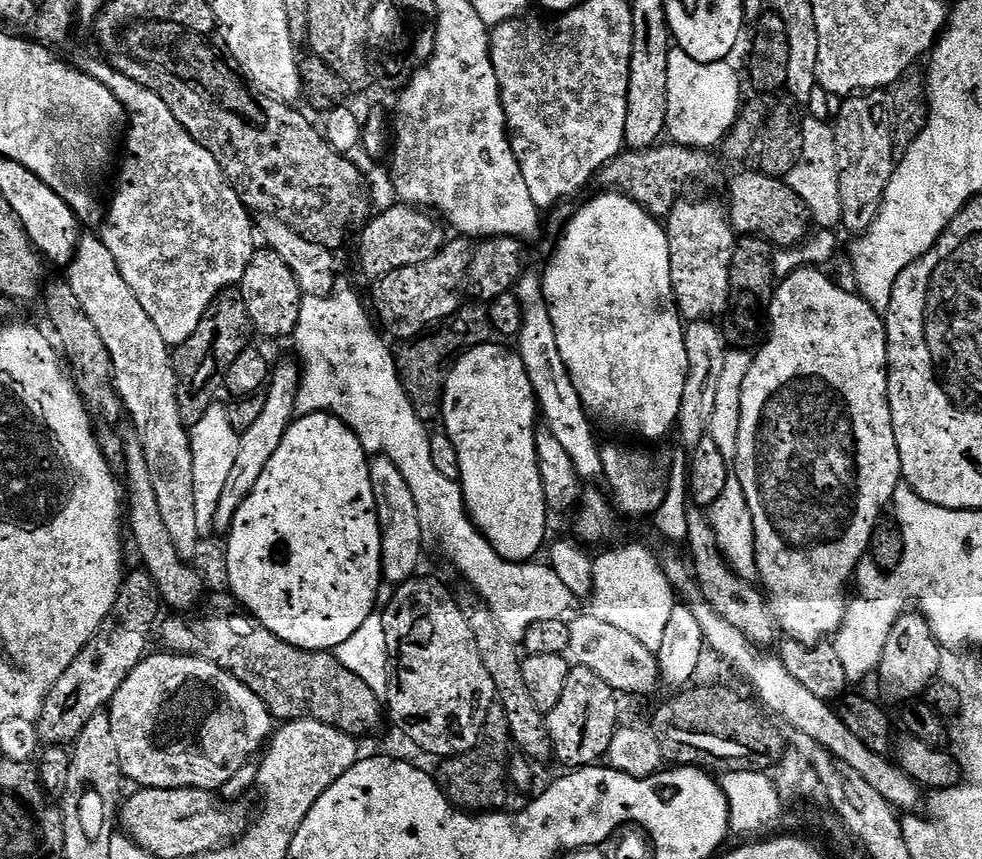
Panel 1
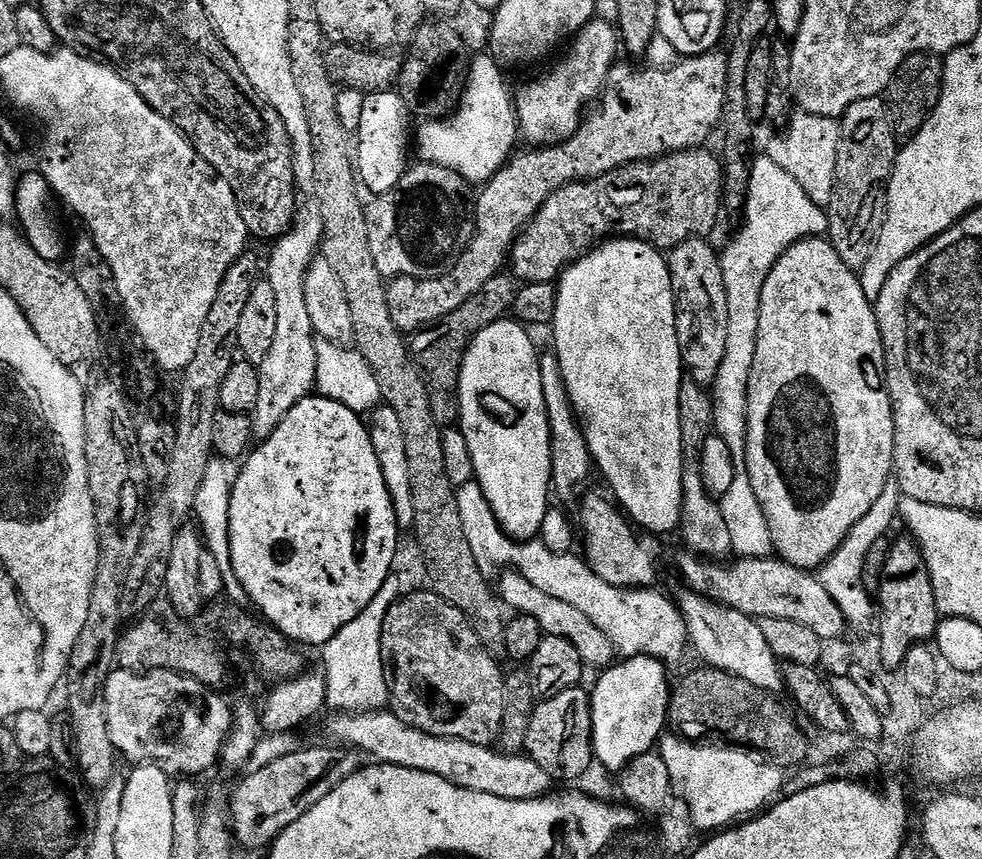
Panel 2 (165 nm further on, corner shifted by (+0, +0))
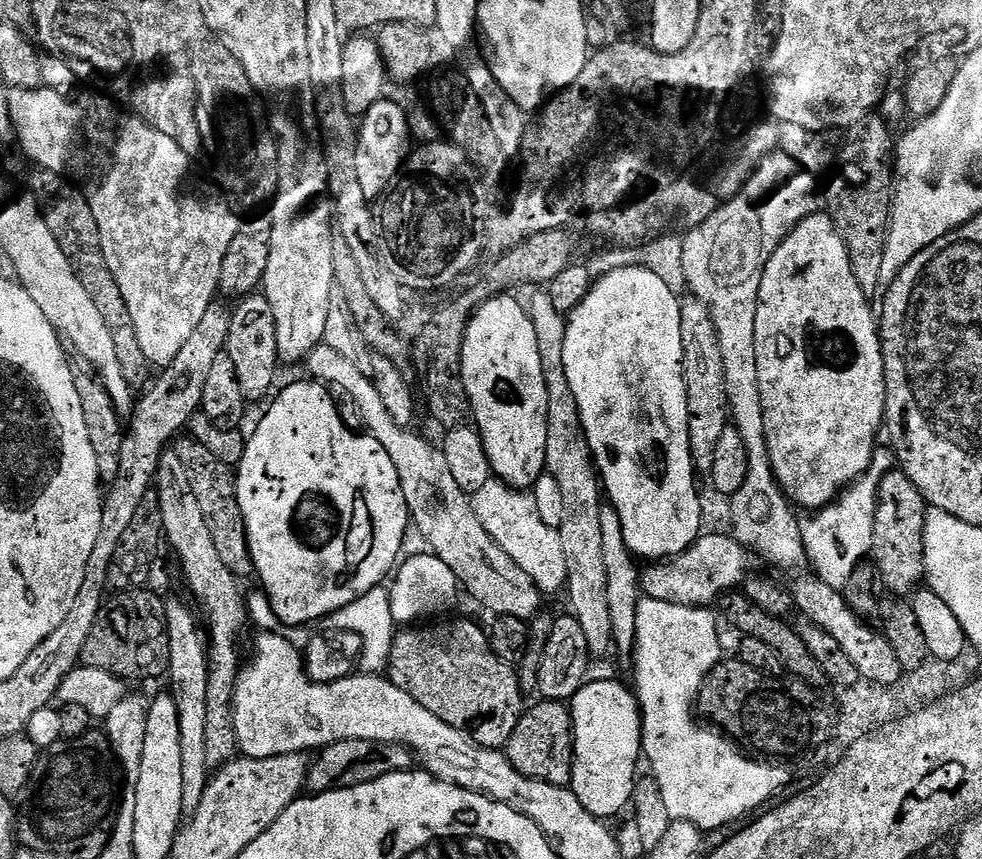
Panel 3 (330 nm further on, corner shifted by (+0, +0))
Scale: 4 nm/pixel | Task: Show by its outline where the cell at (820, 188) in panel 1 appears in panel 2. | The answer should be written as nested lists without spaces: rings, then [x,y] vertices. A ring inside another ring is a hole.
[[[795,111],[788,121],[786,134],[776,135],[764,148],[764,154],[784,170],[806,191],[814,202],[826,208],[833,198],[836,185],[840,123],[835,117]]]

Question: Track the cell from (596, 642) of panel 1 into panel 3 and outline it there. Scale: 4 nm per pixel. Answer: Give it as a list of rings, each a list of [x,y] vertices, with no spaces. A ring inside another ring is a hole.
[[[322,343],[306,357],[307,375],[329,389],[337,388],[360,411],[363,431],[382,442],[382,450],[390,454],[390,462],[394,462],[394,470],[398,470],[402,494],[415,531],[416,528],[420,531],[432,555],[442,558],[442,562],[454,570],[459,587],[463,591],[465,588],[482,607],[489,608],[493,617],[509,616],[531,621],[542,608],[540,587],[490,538],[490,534],[486,534],[486,528],[478,522],[478,514],[474,514],[471,495],[458,486],[443,451],[423,440],[416,430],[402,428],[390,418],[382,394],[378,394],[378,386],[374,386],[371,375],[365,369],[363,372],[354,361],[352,356],[338,354],[338,350],[330,350],[330,346]]]

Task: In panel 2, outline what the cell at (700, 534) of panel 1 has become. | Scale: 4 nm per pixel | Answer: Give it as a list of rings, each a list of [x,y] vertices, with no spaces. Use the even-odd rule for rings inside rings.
[[[691,378],[685,379],[678,394],[678,422],[682,422],[682,452],[685,454],[682,466],[682,518],[678,536],[684,539],[689,553],[705,559],[725,559],[732,552],[730,530],[726,518],[715,497],[705,489],[701,474],[701,456],[706,438],[714,434],[714,406],[709,389],[703,384],[695,384]]]

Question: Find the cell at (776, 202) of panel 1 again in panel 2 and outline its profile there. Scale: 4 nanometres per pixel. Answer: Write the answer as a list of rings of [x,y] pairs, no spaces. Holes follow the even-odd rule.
[[[703,147],[692,148],[688,152],[675,152],[669,156],[660,156],[657,160],[645,160],[643,164],[627,164],[624,168],[614,170],[610,174],[602,174],[593,180],[577,180],[573,183],[559,188],[550,194],[550,198],[546,198],[546,202],[542,202],[542,206],[538,210],[538,214],[534,214],[534,218],[528,223],[527,228],[521,232],[516,240],[516,244],[512,247],[510,257],[510,272],[515,276],[517,281],[533,284],[534,282],[550,282],[556,284],[560,277],[564,275],[564,269],[570,264],[578,263],[583,256],[588,255],[593,248],[597,247],[598,242],[607,241],[609,238],[631,238],[641,240],[647,244],[651,244],[654,248],[661,250],[671,250],[676,248],[682,242],[693,238],[704,238],[716,228],[716,223],[722,217],[722,205],[724,203],[724,166],[719,155],[716,156],[712,152],[704,152]]]

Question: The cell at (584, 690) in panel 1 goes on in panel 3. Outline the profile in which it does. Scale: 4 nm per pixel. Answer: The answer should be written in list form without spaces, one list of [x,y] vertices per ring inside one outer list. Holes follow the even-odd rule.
[[[541,699],[521,715],[506,745],[508,760],[522,774],[554,786],[569,787],[572,782],[572,713],[567,703]]]

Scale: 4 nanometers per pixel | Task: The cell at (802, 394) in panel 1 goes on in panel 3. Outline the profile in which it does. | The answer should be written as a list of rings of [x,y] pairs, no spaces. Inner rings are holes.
[[[827,214],[808,216],[787,236],[774,250],[770,262],[766,262],[766,270],[762,274],[762,286],[758,290],[758,314],[754,318],[754,350],[758,358],[758,390],[762,394],[762,414],[766,426],[766,446],[772,469],[776,475],[776,483],[797,509],[819,510],[831,504],[843,493],[848,485],[862,475],[870,462],[872,454],[878,447],[876,435],[881,435],[884,424],[884,355],[880,345],[878,320],[874,308],[868,305],[869,297],[858,286],[858,278],[854,278],[854,270],[850,266],[850,258],[846,246],[840,237],[840,231],[834,226],[832,217]]]

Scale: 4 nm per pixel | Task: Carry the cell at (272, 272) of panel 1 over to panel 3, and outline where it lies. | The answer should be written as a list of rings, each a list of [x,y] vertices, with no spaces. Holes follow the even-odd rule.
[[[264,295],[245,296],[235,305],[226,351],[230,362],[234,362],[234,374],[238,374],[238,386],[245,401],[264,399],[267,401],[273,391],[272,383],[276,380],[276,367],[281,367],[282,361],[278,350],[278,330],[274,322],[274,310]]]

